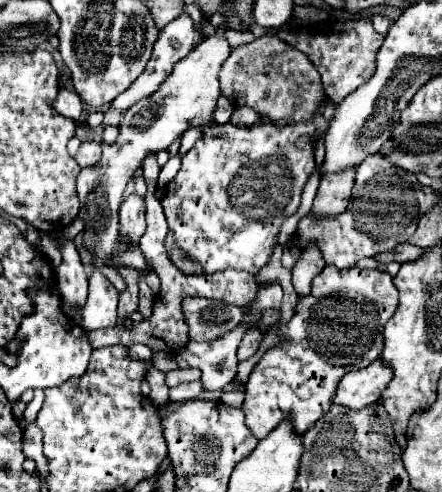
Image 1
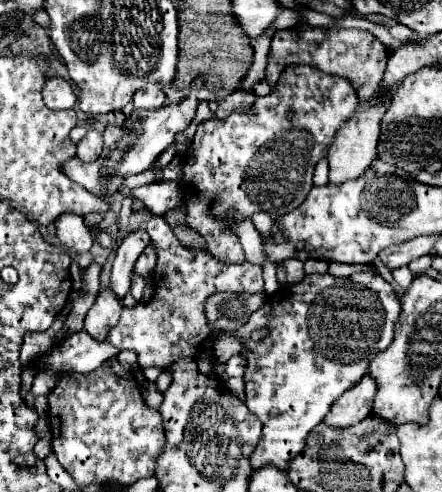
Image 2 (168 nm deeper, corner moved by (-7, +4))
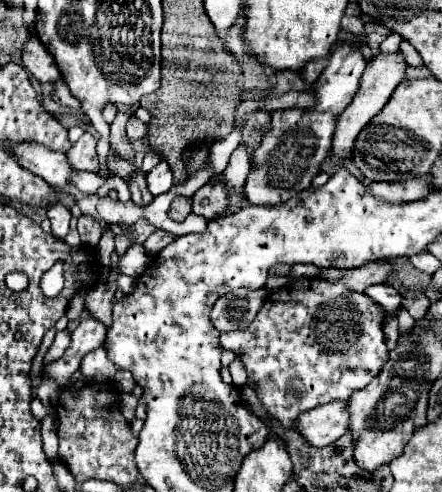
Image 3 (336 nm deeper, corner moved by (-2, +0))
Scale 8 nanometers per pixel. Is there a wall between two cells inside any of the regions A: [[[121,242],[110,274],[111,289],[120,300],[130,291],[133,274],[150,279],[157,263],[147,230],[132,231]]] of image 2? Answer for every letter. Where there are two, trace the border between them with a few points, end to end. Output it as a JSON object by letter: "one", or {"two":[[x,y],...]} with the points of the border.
{"A":{"two":[[150,244],[137,257],[132,269],[133,273]]}}

